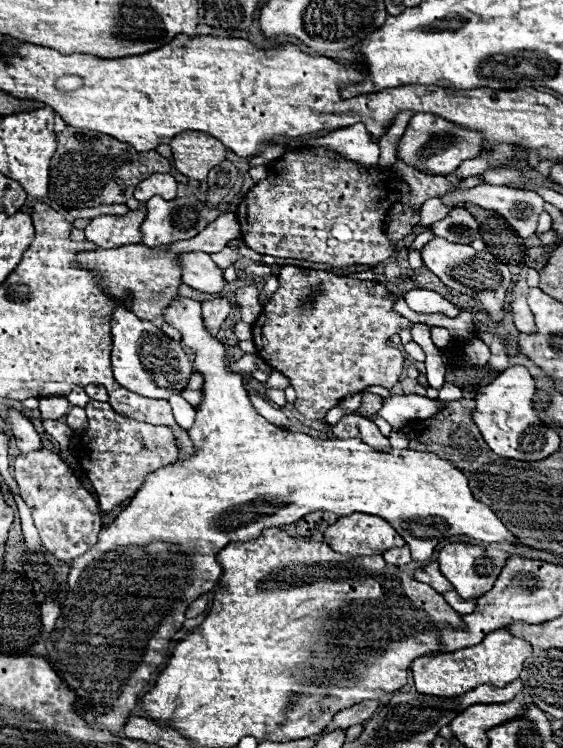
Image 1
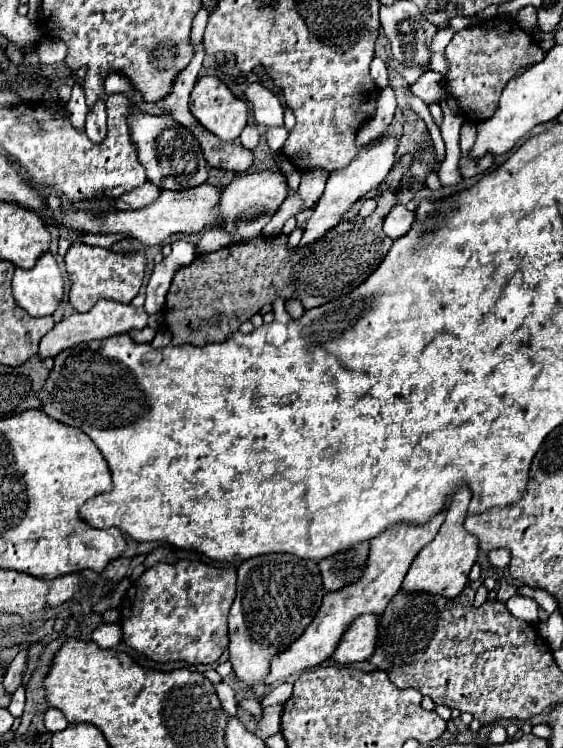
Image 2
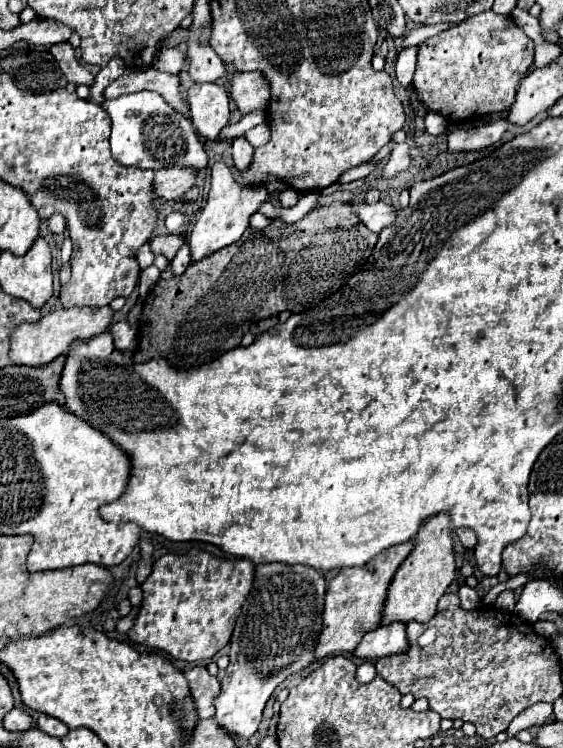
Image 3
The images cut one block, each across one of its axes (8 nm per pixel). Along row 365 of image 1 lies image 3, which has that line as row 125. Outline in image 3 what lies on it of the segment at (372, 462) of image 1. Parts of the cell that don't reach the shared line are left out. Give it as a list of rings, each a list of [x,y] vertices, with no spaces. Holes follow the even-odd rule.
[[[194,84],[188,90],[188,106],[194,128],[200,136],[216,140],[230,118],[230,96],[222,84]]]

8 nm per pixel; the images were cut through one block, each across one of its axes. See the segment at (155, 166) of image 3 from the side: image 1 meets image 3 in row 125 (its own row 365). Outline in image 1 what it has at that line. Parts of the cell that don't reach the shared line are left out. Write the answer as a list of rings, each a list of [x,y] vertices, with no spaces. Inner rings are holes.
[[[116,306],[112,312],[112,370],[120,386],[146,398],[166,400],[172,394],[180,394],[190,374],[194,372],[192,362],[184,354],[182,346],[162,334],[152,322],[140,320],[124,306]]]

